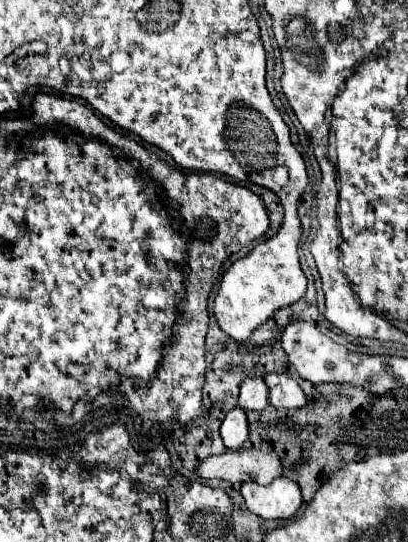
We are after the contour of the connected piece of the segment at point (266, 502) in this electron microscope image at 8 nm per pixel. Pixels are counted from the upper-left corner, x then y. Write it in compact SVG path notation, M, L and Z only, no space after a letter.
M277 477L269 485L247 481L241 487L241 495L247 509L263 519L289 519L303 503L299 485L287 477Z

